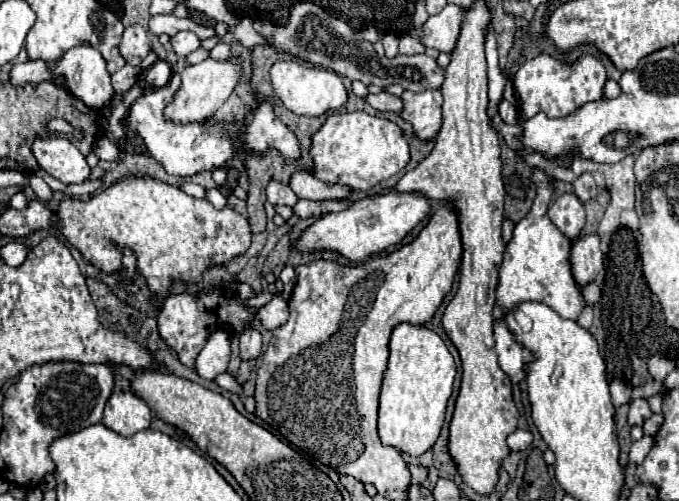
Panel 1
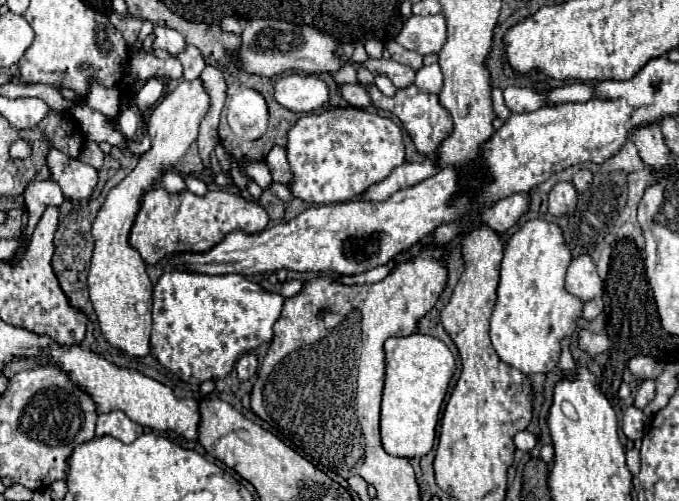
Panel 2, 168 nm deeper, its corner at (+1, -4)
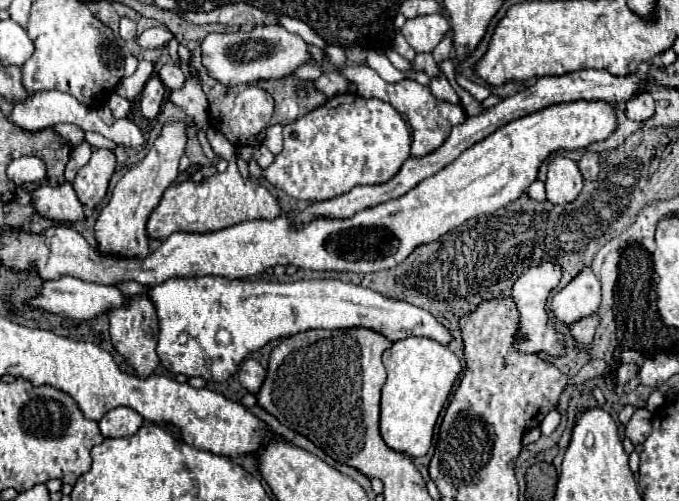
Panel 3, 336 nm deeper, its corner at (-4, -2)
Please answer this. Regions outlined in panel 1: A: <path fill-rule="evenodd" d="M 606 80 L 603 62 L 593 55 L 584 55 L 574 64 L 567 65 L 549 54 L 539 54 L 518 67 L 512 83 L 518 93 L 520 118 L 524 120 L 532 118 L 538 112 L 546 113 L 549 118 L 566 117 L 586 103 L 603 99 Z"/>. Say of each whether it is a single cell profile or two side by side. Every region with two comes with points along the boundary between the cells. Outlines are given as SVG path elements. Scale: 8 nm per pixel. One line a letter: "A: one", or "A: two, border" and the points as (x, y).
A: one

